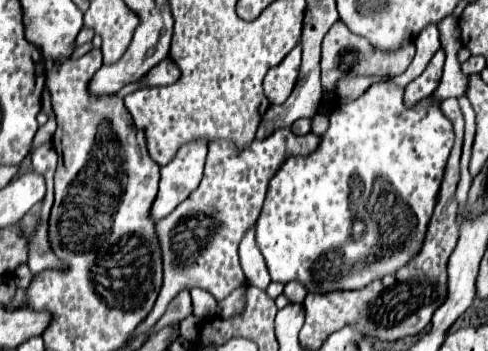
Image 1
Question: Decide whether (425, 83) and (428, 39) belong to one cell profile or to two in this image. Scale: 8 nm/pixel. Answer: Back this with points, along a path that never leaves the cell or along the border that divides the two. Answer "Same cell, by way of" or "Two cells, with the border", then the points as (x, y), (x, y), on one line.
Two cells, with the border (404, 88), (423, 73), (433, 55), (441, 48)

